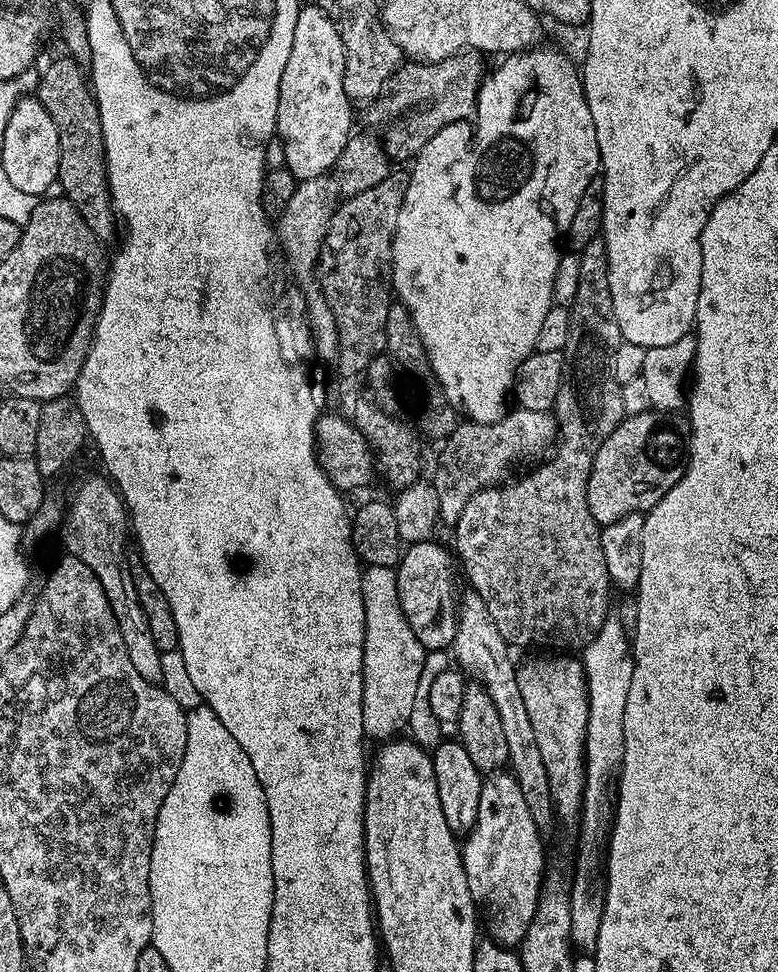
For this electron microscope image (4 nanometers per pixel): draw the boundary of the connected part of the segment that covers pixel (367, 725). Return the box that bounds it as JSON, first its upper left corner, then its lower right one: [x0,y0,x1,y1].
[362,566,426,742]

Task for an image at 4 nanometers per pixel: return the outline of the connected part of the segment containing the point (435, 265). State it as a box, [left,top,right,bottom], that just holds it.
[392,46,600,424]

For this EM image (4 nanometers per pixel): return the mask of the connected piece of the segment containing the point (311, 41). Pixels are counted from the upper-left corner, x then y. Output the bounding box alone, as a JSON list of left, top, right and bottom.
[276,6,354,181]

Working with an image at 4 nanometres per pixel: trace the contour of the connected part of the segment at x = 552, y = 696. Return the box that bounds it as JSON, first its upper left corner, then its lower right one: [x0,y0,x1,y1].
[516,654,588,821]

